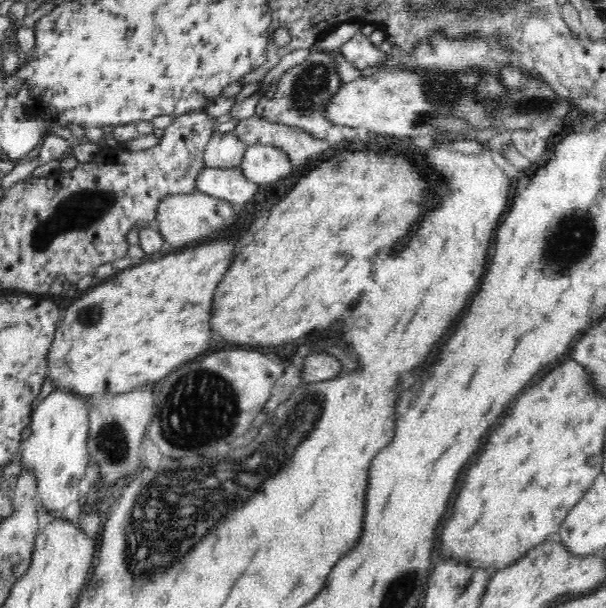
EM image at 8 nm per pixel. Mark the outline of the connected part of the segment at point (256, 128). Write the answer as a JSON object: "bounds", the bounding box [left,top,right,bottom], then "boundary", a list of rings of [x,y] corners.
{"bounds":[231,116,333,167],"boundary":[[[257,116],[241,120],[231,133],[247,146],[272,146],[284,152],[294,167],[309,162],[309,158],[321,156],[321,152],[331,150],[333,145],[307,134],[302,128],[271,123]]]}

